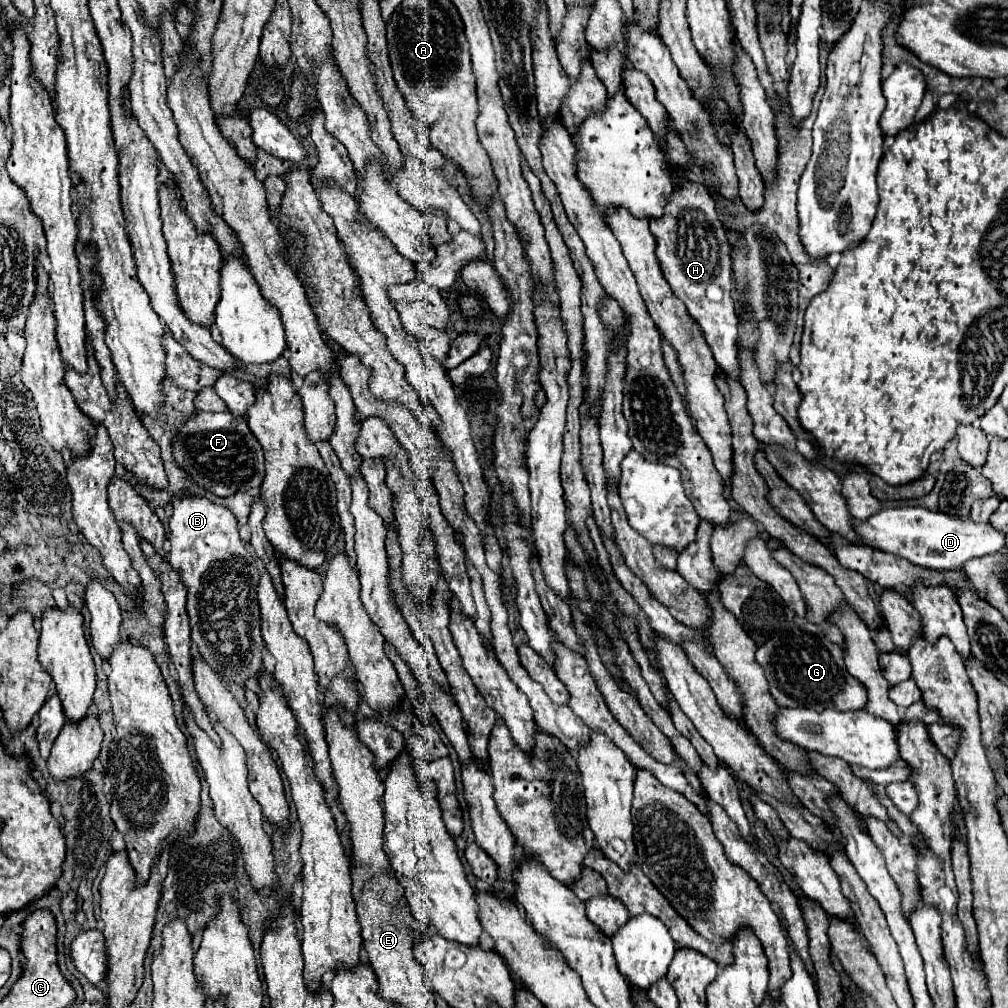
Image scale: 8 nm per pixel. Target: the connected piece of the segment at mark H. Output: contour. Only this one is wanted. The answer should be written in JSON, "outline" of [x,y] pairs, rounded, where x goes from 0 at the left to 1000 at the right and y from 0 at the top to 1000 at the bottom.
{"outline":[[[679,181],[677,187],[669,187],[661,202],[661,212],[653,216],[653,220],[645,220],[645,228],[651,234],[651,254],[667,290],[679,300],[683,312],[696,325],[698,337],[712,363],[732,375],[732,313],[726,298],[724,240],[712,216],[708,196],[700,192],[700,185]]]}

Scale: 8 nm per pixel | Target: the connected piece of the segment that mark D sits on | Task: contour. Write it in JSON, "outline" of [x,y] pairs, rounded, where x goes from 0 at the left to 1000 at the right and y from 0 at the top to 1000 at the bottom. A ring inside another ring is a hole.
{"outline":[[[877,504],[863,512],[859,518],[849,518],[855,538],[889,552],[895,552],[911,562],[925,565],[946,565],[962,554],[974,554],[978,550],[996,544],[996,530],[982,526],[980,518],[964,518],[962,514],[940,514],[940,510],[925,508],[919,504]]]}

